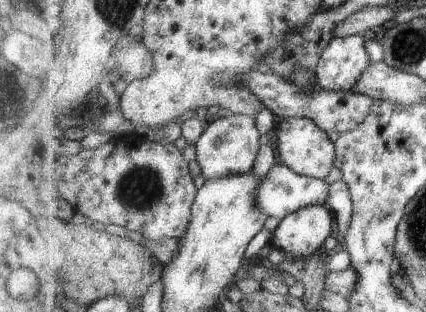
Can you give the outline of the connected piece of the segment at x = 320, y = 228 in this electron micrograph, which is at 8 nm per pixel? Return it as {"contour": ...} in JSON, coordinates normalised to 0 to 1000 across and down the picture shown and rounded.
{"contour":[[[761,657],[707,667],[655,712],[634,776],[695,833],[732,827],[758,804],[765,763],[784,753],[784,702]]]}

